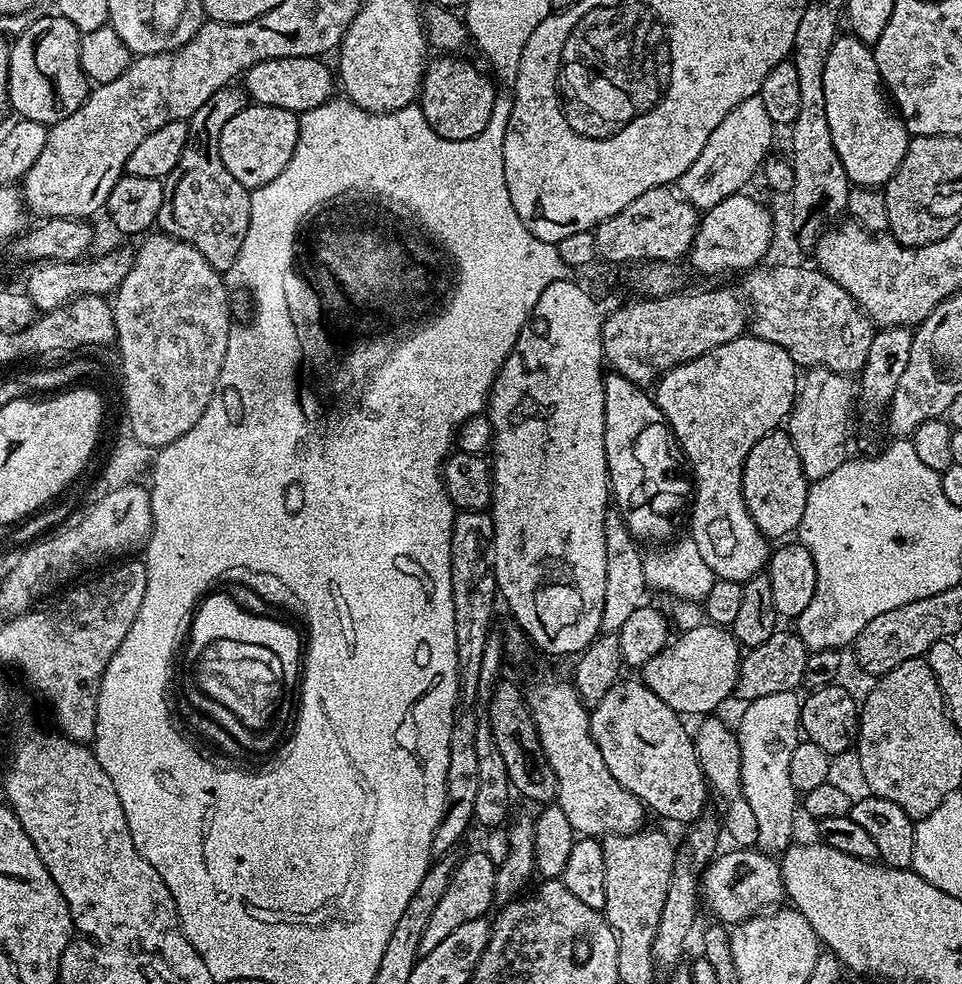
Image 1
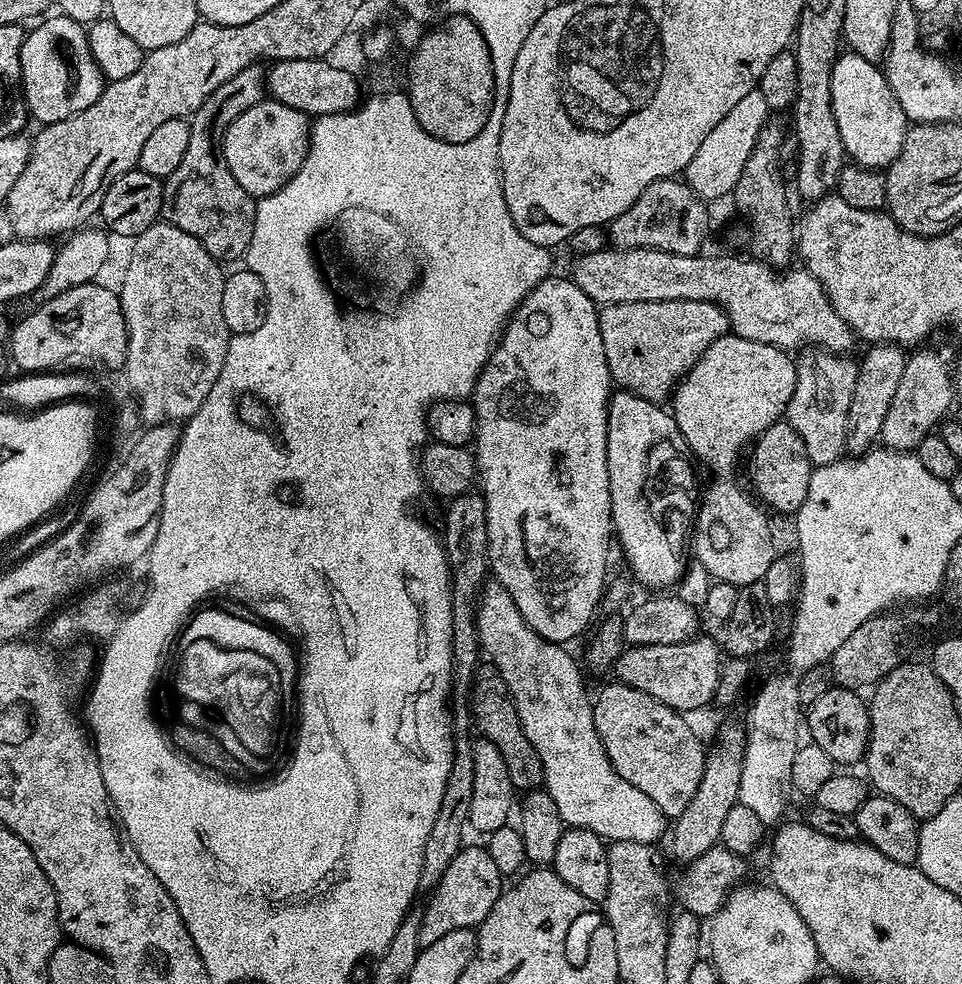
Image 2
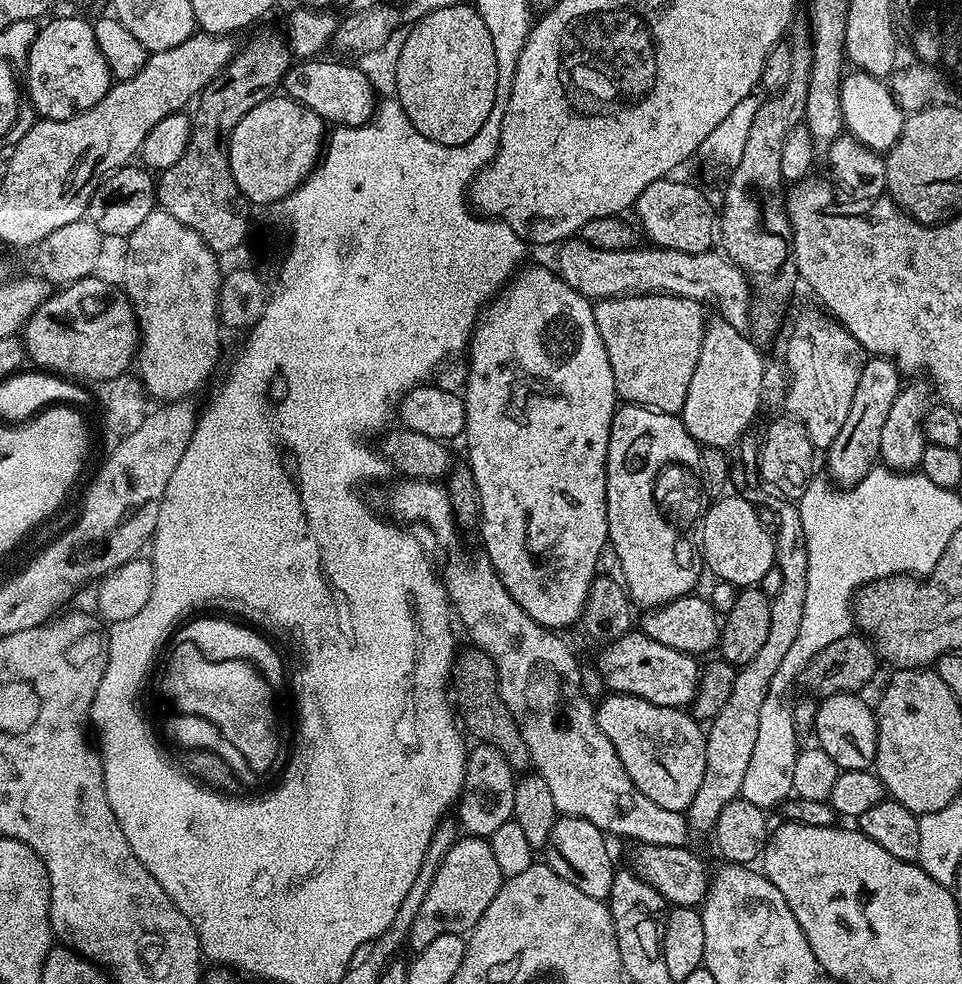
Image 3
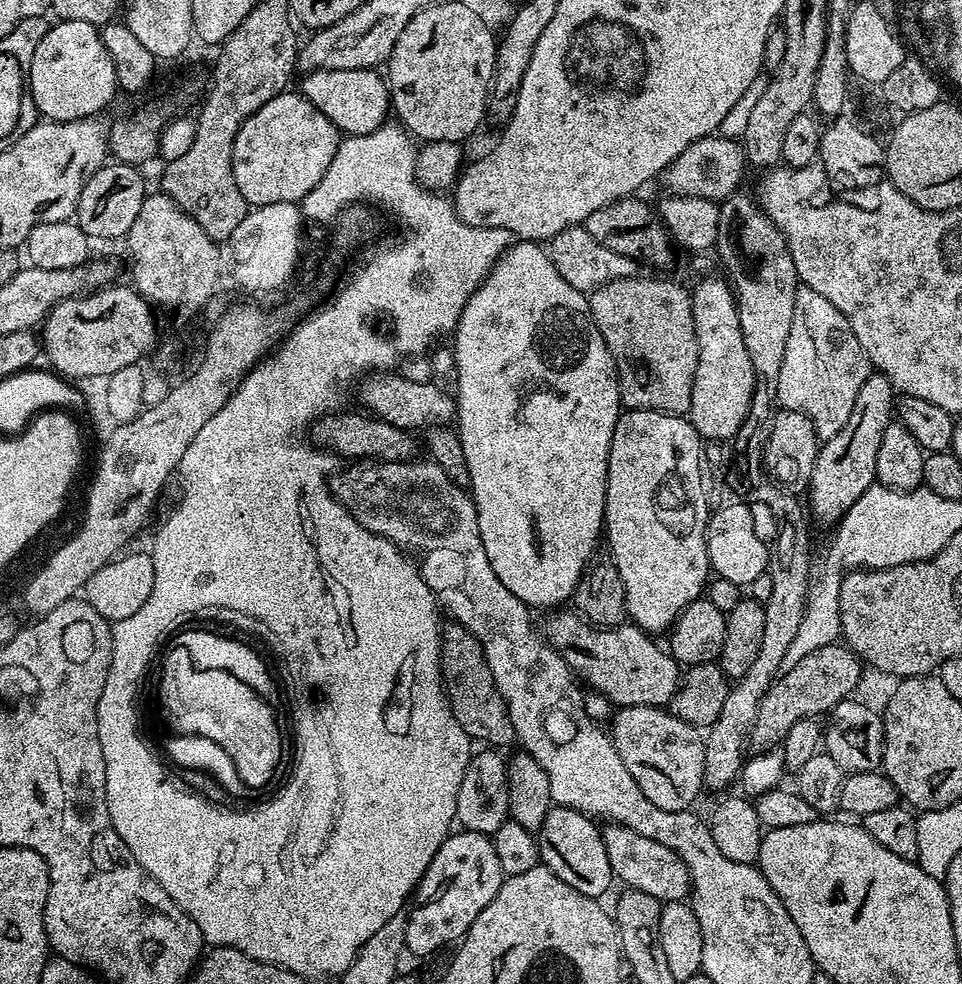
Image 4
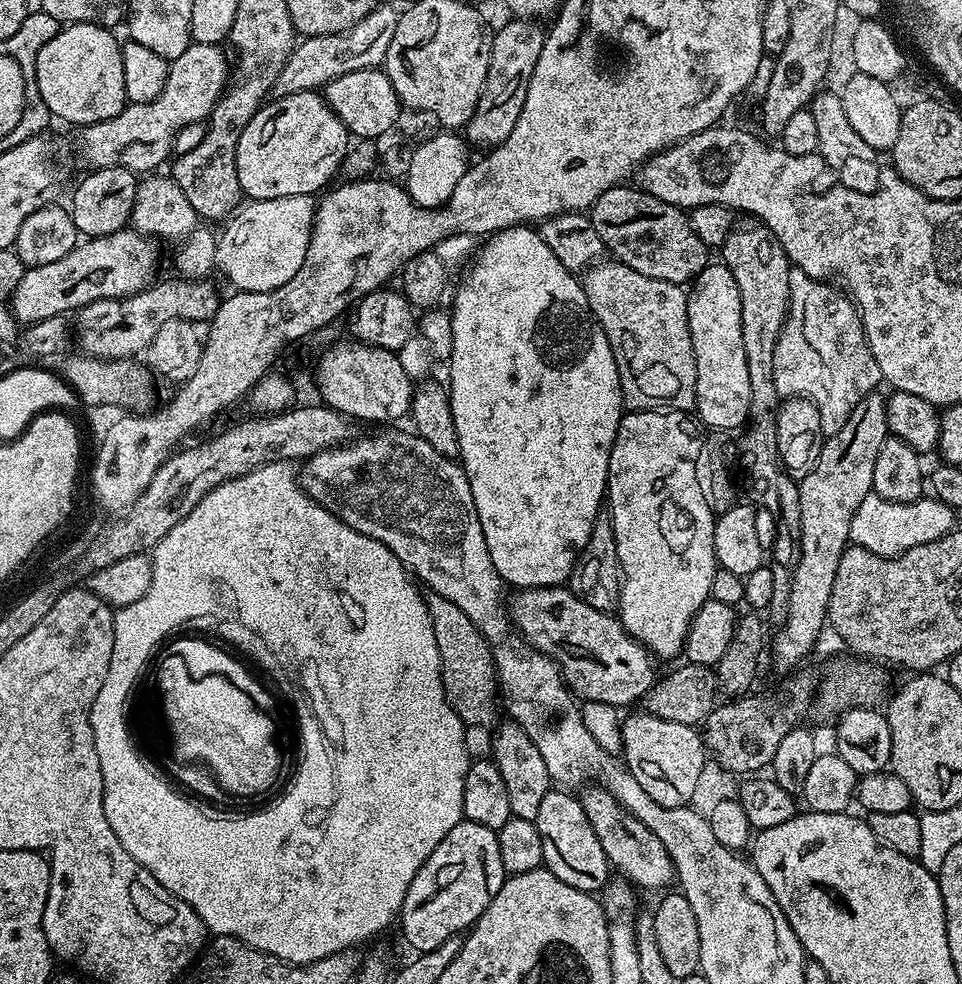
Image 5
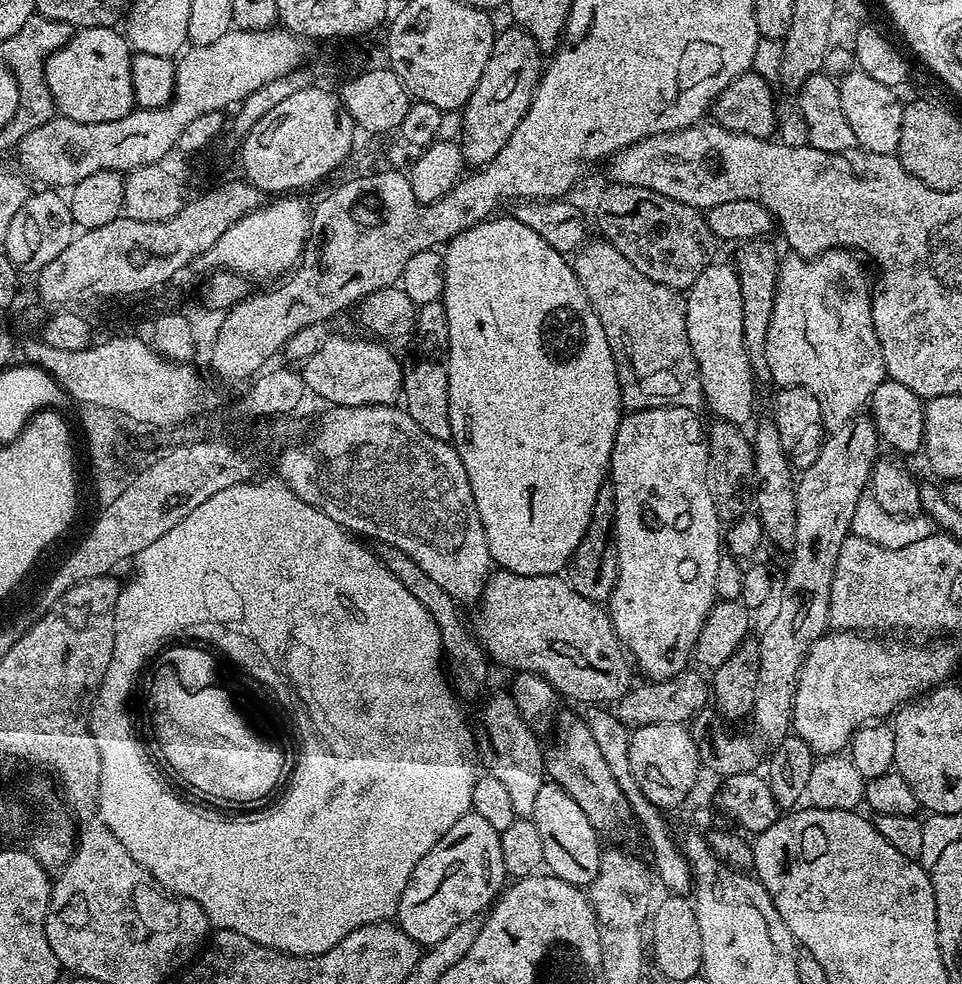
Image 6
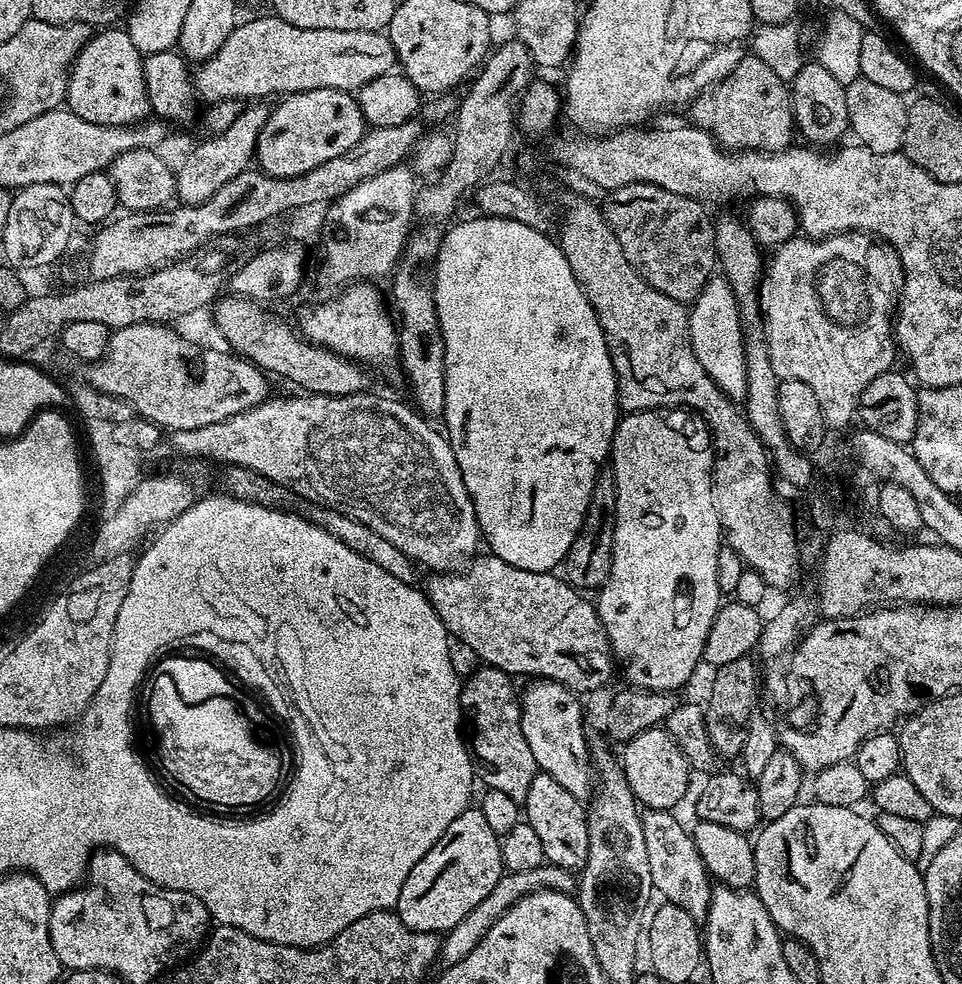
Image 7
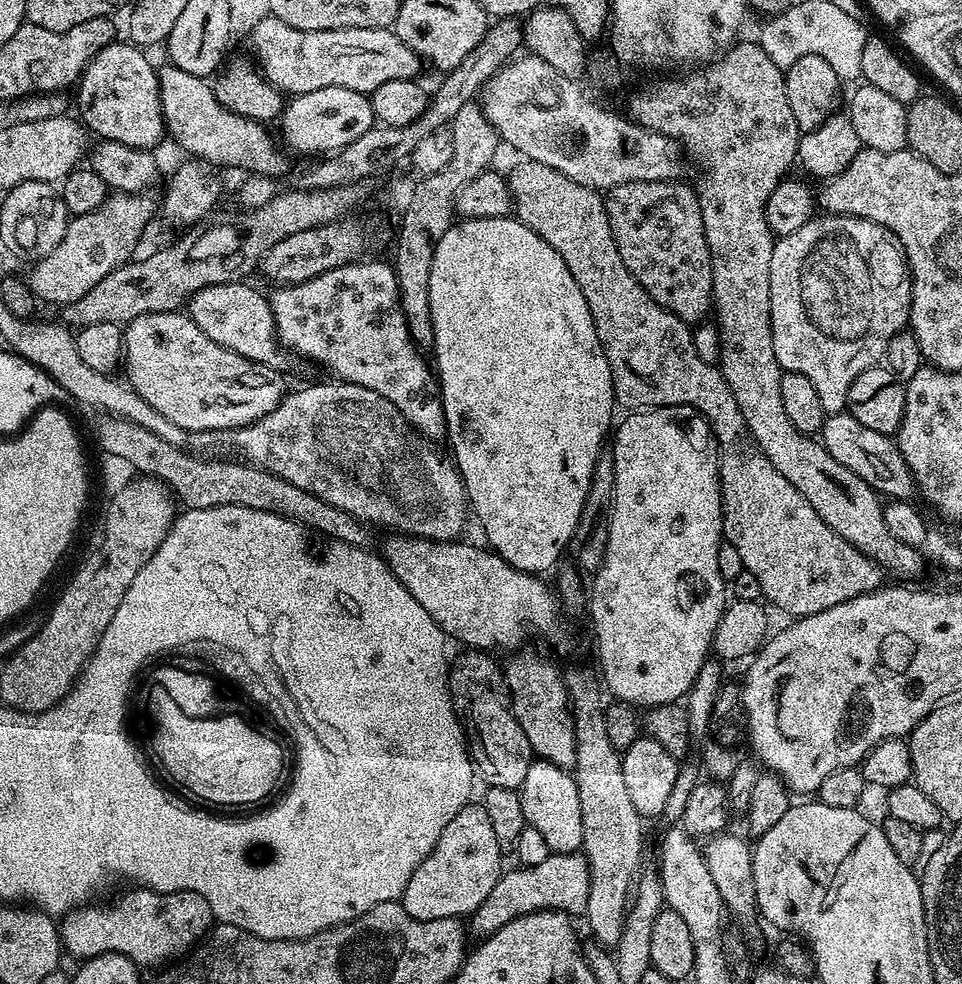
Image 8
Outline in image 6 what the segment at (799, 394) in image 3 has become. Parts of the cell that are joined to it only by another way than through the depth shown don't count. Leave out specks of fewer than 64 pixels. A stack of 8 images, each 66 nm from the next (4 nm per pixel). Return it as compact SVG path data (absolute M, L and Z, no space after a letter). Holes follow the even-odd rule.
M833 250L824 252L820 256L806 257L795 254L785 255L780 261L778 270L778 282L776 283L776 293L774 294L774 314L770 318L770 330L766 334L766 366L770 366L772 375L771 383L777 389L782 388L805 388L818 398L822 406L822 422L829 433L834 433L842 426L846 426L851 420L861 415L860 408L869 403L874 394L874 390L886 378L884 370L884 359L882 358L882 346L878 342L878 334L874 330L874 318L872 317L872 294L870 291L870 280L864 277L864 268L855 260L857 257L848 250Z

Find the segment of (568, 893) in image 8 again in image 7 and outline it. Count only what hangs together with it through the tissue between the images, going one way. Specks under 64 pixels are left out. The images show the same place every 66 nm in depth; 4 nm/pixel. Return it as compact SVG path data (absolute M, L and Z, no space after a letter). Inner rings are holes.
M545 863L544 867L538 870L505 871L500 881L494 886L494 890L490 890L490 894L486 894L486 898L482 898L482 902L478 902L478 906L474 906L474 910L470 910L470 914L466 914L466 918L462 918L462 922L458 922L458 926L443 933L438 957L439 963L447 966L454 962L462 962L462 958L466 958L466 954L470 954L470 950L474 950L474 946L478 946L478 942L482 942L486 930L490 930L490 926L494 926L494 922L498 922L498 918L507 908L514 902L518 902L521 896L538 892L542 888L572 894L577 891L578 884L573 873L565 872L564 869L556 868L550 863Z

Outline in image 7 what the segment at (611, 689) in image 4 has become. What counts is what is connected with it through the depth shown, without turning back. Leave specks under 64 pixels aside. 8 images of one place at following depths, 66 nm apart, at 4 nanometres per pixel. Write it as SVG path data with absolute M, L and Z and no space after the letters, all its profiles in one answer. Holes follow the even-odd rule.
M480 554L467 565L466 572L461 571L459 574L432 574L426 587L426 595L431 611L436 613L436 619L443 622L448 631L449 637L461 640L470 651L476 652L476 656L489 668L500 668L507 672L513 678L519 676L528 676L524 678L539 678L541 680L553 680L562 686L566 686L570 691L577 694L583 692L596 692L612 676L614 672L614 657L612 647L608 641L606 630L600 621L600 615L596 613L595 603L591 599L583 600L581 593L573 588L567 580L561 578L555 571L535 572L534 570L518 570L518 566L510 566L510 562L502 562L502 558L491 554Z

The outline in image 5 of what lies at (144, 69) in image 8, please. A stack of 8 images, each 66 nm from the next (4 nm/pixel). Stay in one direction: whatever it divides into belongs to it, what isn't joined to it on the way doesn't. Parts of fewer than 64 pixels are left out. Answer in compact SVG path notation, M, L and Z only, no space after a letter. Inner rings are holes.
M70 24L61 27L60 32L54 34L54 38L50 38L50 42L46 42L46 46L42 46L42 50L38 50L38 58L36 59L38 94L42 94L42 102L46 102L46 106L52 111L52 115L57 121L65 120L68 124L76 124L75 126L87 126L94 122L106 122L106 118L114 118L114 114L118 114L124 109L125 104L128 103L126 98L126 77L122 75L121 41L116 40L116 34L113 29L103 28L97 24Z

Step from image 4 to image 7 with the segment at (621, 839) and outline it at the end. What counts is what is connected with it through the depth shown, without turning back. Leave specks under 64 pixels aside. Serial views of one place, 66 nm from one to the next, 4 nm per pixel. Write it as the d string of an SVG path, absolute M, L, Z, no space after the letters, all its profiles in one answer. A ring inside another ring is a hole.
M533 679L525 688L522 688L520 696L520 721L522 722L522 734L526 734L526 743L534 754L534 762L539 771L550 774L554 782L560 783L574 798L581 802L587 801L594 791L594 773L592 770L592 755L588 752L588 732L584 728L584 712L580 709L577 693L570 691L553 680Z

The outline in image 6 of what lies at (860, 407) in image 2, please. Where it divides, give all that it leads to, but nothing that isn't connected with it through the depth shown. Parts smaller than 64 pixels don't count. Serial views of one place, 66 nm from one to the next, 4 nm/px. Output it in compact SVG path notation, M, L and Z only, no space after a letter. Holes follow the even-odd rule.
M861 414L825 439L818 458L814 458L814 466L803 469L795 481L796 525L794 542L790 549L792 561L789 562L788 573L784 576L784 593L780 596L780 609L773 614L772 621L764 628L764 633L759 633L758 636L760 673L750 723L756 727L755 739L765 749L778 747L790 735L792 709L797 693L796 679L800 677L800 667L808 657L810 646L814 646L814 642L818 642L818 638L822 638L829 631L830 586L834 582L834 566L838 566L838 550L842 550L842 542L846 542L851 533L854 510L858 510L858 502L869 491L872 467L878 459L876 447L881 447L881 444L874 422L867 415Z

